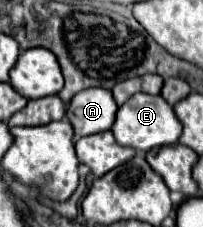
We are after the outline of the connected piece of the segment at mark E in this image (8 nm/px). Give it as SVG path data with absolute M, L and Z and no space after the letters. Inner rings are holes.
M134 94L126 104L122 104L116 112L116 122L112 124L112 134L116 134L116 142L122 146L130 146L134 150L150 150L154 146L176 144L182 134L182 124L178 122L172 106L162 96L150 94Z

